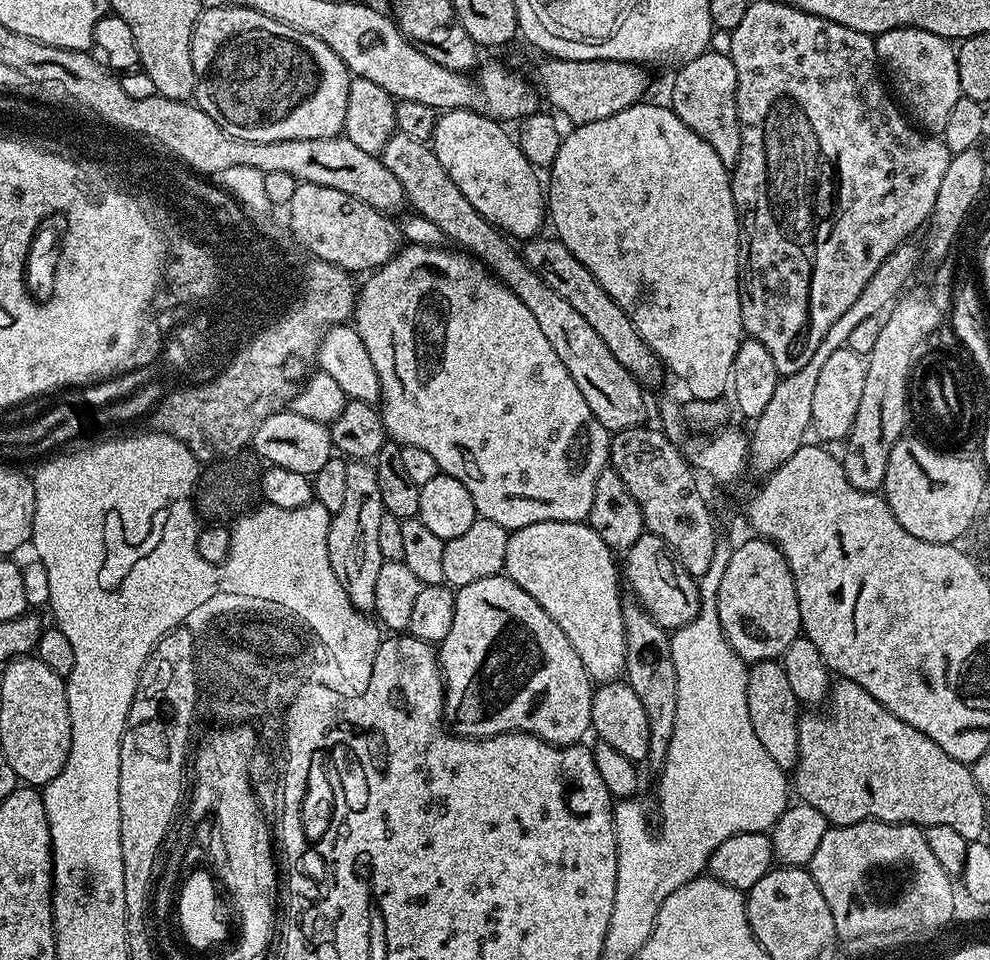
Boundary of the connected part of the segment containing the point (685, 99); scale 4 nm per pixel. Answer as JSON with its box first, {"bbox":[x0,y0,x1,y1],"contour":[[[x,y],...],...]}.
{"bbox":[670,51,740,165],"contour":[[[714,51],[703,52],[693,60],[679,65],[672,80],[672,101],[670,107],[702,142],[710,142],[714,154],[726,165],[735,165],[740,153],[740,123],[738,122],[738,70],[734,70],[731,56]]]}

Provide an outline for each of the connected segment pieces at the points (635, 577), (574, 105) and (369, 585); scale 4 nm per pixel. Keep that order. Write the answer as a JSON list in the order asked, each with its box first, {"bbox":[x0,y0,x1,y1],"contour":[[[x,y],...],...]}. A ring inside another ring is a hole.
[{"bbox":[622,530,700,630],"contour":[[[647,530],[634,542],[634,546],[627,549],[622,568],[626,573],[626,580],[632,583],[635,595],[644,609],[652,615],[654,620],[669,630],[686,626],[698,614],[700,609],[700,589],[697,581],[689,572],[682,571],[677,559],[672,555],[666,542]]]},{"bbox":[534,58,648,125],"contour":[[[544,58],[536,68],[534,83],[543,99],[553,104],[561,117],[572,120],[573,125],[598,122],[610,118],[618,110],[641,103],[648,88],[648,72],[643,63],[630,60],[562,60]]]},{"bbox":[328,462,385,614],"contour":[[[350,462],[346,470],[345,499],[340,511],[333,513],[328,531],[328,553],[342,590],[346,590],[354,607],[365,614],[374,609],[374,586],[378,583],[378,570],[384,565],[382,549],[378,547],[378,529],[385,514],[375,467],[368,462]]]}]

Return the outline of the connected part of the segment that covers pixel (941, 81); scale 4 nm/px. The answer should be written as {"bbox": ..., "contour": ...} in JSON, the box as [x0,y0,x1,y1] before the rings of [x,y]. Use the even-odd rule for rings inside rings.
{"bbox":[875,28,962,133],"contour":[[[917,28],[886,30],[875,37],[875,41],[877,61],[882,65],[890,84],[892,79],[891,87],[894,92],[896,87],[895,95],[907,115],[925,133],[943,133],[946,121],[950,119],[950,110],[954,110],[954,102],[958,102],[962,95],[956,48],[938,34]]]}

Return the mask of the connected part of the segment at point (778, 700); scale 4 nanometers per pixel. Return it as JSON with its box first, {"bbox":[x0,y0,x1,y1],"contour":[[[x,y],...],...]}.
{"bbox":[746,659,802,769],"contour":[[[779,659],[763,660],[749,667],[746,707],[750,710],[750,726],[754,726],[754,734],[758,734],[758,742],[762,742],[766,754],[770,754],[770,758],[774,758],[780,768],[795,769],[802,705],[796,699],[794,690],[790,690],[786,670]]]}

